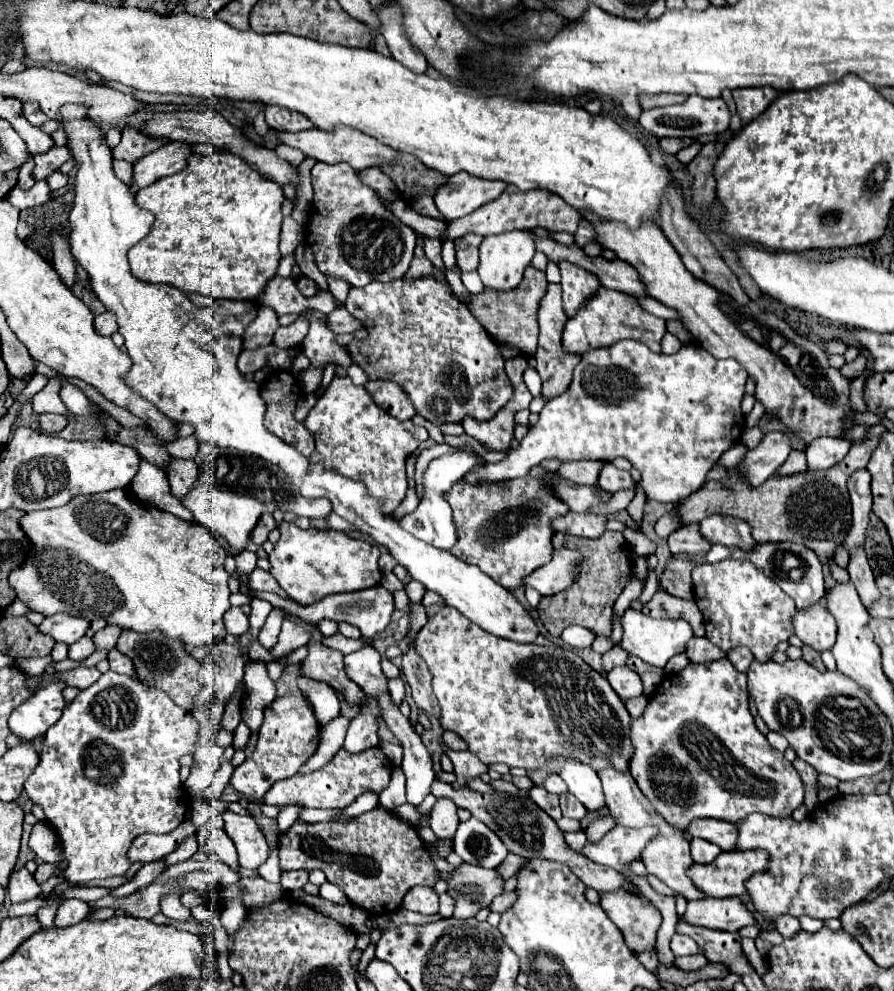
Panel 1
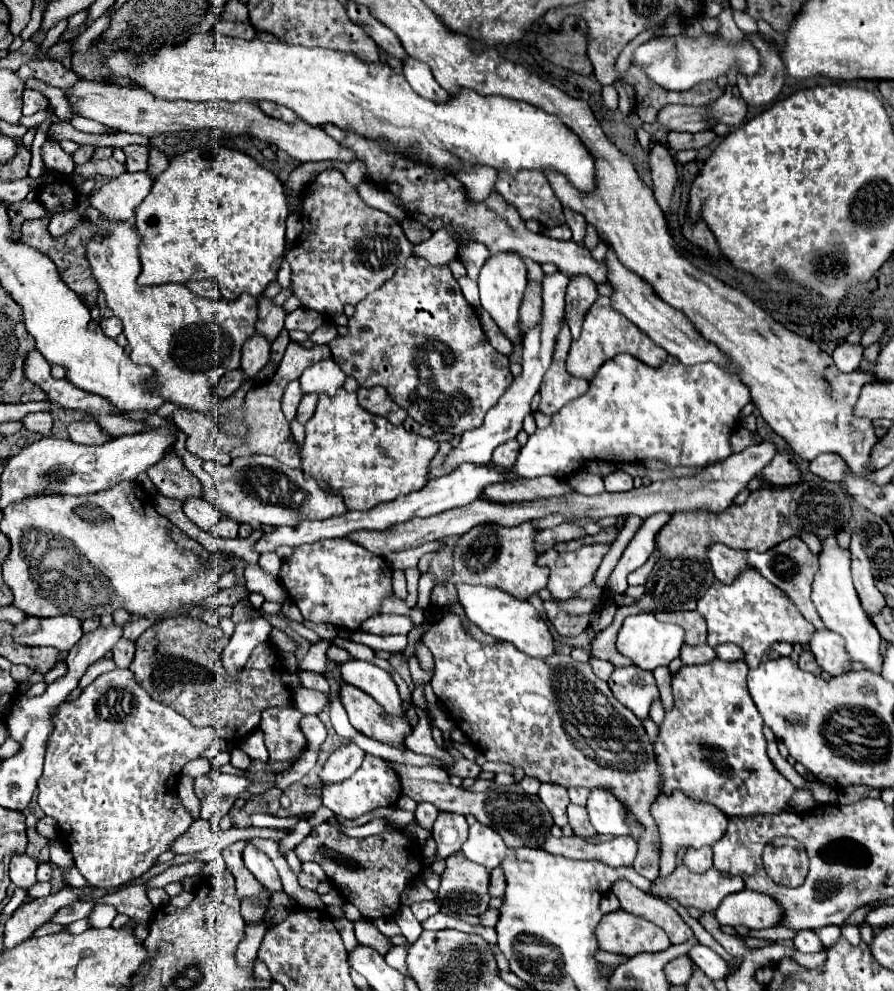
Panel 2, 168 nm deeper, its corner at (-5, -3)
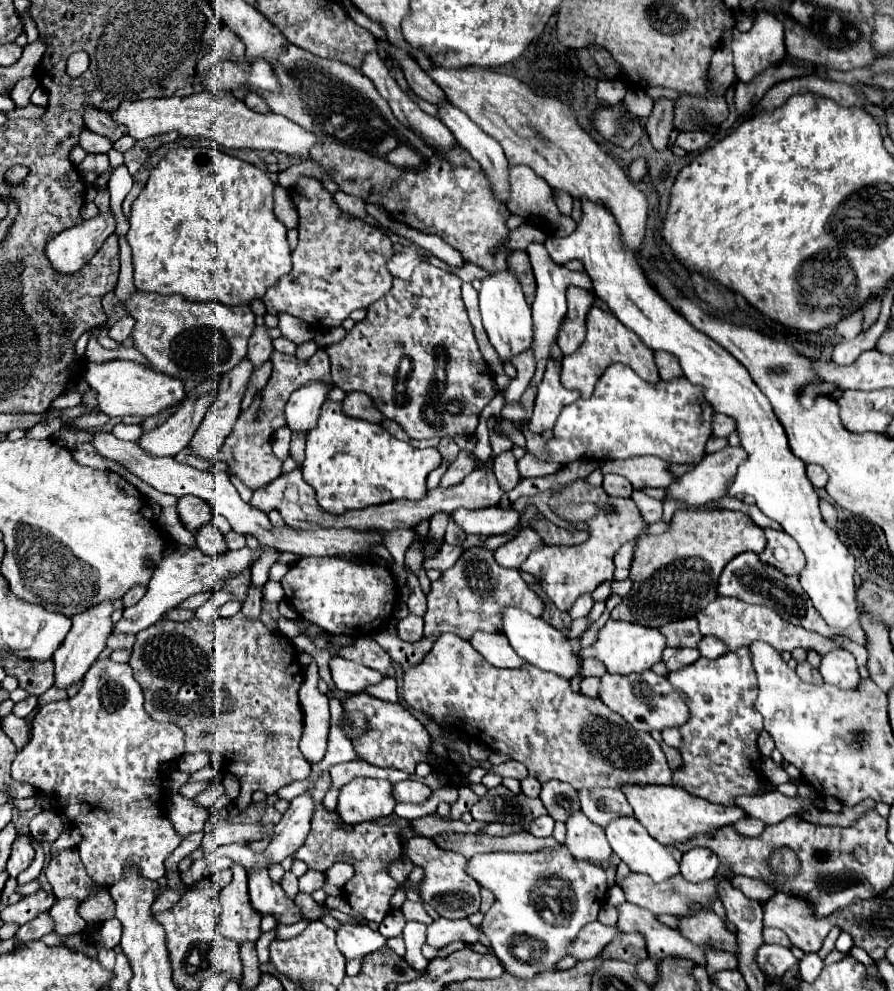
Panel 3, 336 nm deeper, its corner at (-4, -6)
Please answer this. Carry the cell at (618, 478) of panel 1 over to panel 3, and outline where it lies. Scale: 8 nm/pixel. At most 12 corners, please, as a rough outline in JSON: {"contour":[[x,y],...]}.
{"contour":[[614,473],[604,475],[602,487],[610,497],[630,497],[628,479]]}

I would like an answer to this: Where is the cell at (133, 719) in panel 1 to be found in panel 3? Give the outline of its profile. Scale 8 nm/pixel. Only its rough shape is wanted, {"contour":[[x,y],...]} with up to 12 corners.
{"contour":[[98,659],[12,777],[78,821],[100,885],[180,845],[160,767],[184,733]]}

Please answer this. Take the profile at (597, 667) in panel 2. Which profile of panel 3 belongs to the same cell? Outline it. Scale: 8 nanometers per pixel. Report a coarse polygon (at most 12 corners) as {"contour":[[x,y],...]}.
{"contour":[[586,677],[580,683],[580,693],[596,697],[600,689],[598,677]]}

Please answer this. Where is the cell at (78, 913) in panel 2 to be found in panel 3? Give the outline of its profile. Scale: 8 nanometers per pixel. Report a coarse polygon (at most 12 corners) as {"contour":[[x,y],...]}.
{"contour":[[48,913],[18,927],[14,937],[20,943],[40,939],[50,933]]}

